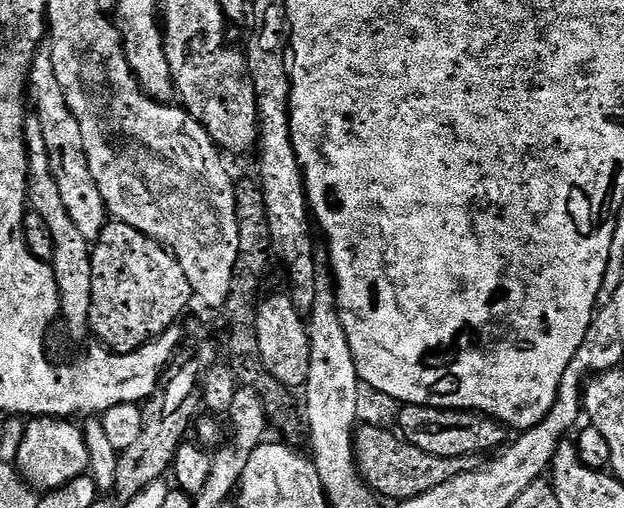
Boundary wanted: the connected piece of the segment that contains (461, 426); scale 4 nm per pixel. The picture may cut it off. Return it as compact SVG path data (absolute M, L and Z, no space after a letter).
M405 404L396 411L395 422L396 425L401 425L402 431L400 430L400 433L406 442L410 442L415 448L419 448L431 456L472 458L474 456L482 456L481 454L487 453L488 450L494 449L493 451L496 451L498 448L504 447L507 442L507 439L505 439L505 434L507 435L506 427L485 414L467 410L436 410L430 406L411 406Z

